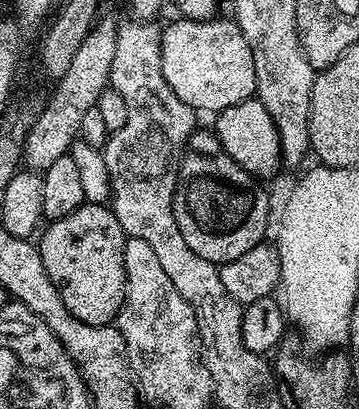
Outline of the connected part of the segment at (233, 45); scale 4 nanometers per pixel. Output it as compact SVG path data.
M175 18L167 29L162 29L159 37L161 70L165 74L165 82L169 82L173 94L177 94L181 102L199 114L217 114L255 96L255 71L249 42L245 42L245 34L234 19L219 19Z

